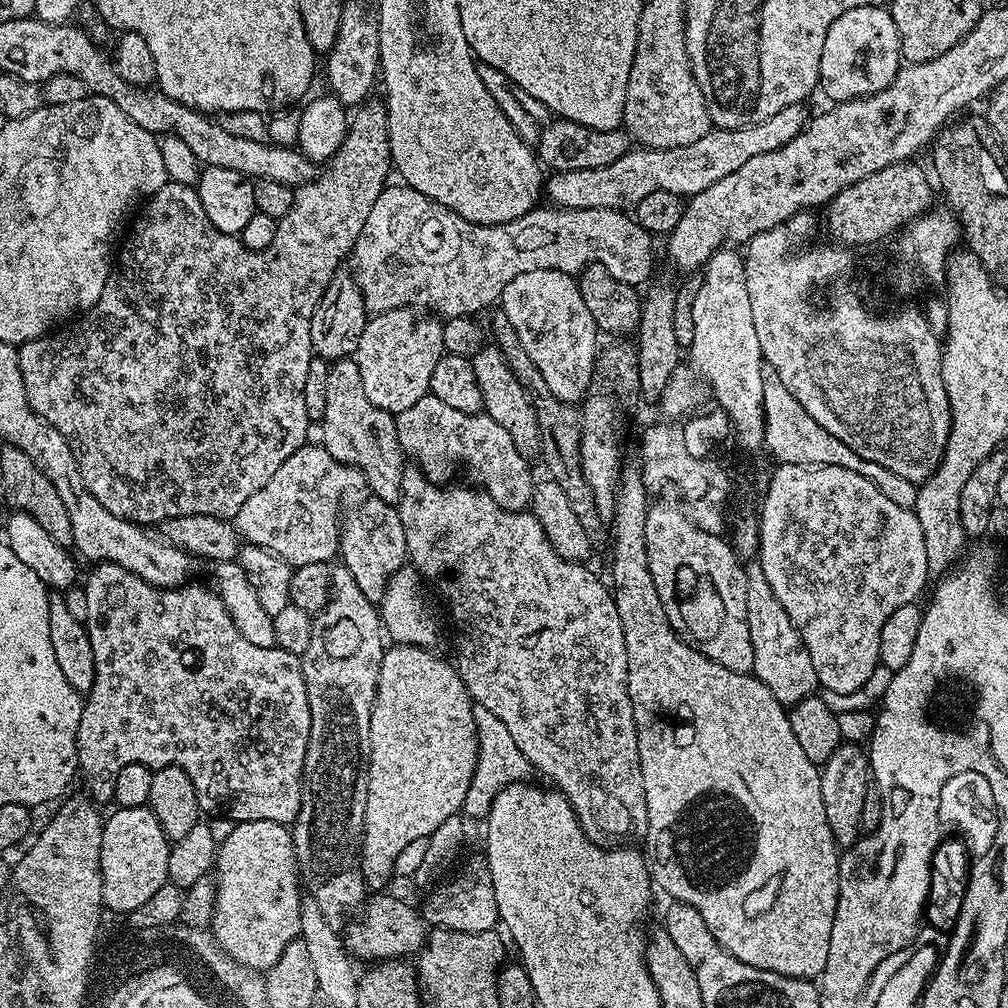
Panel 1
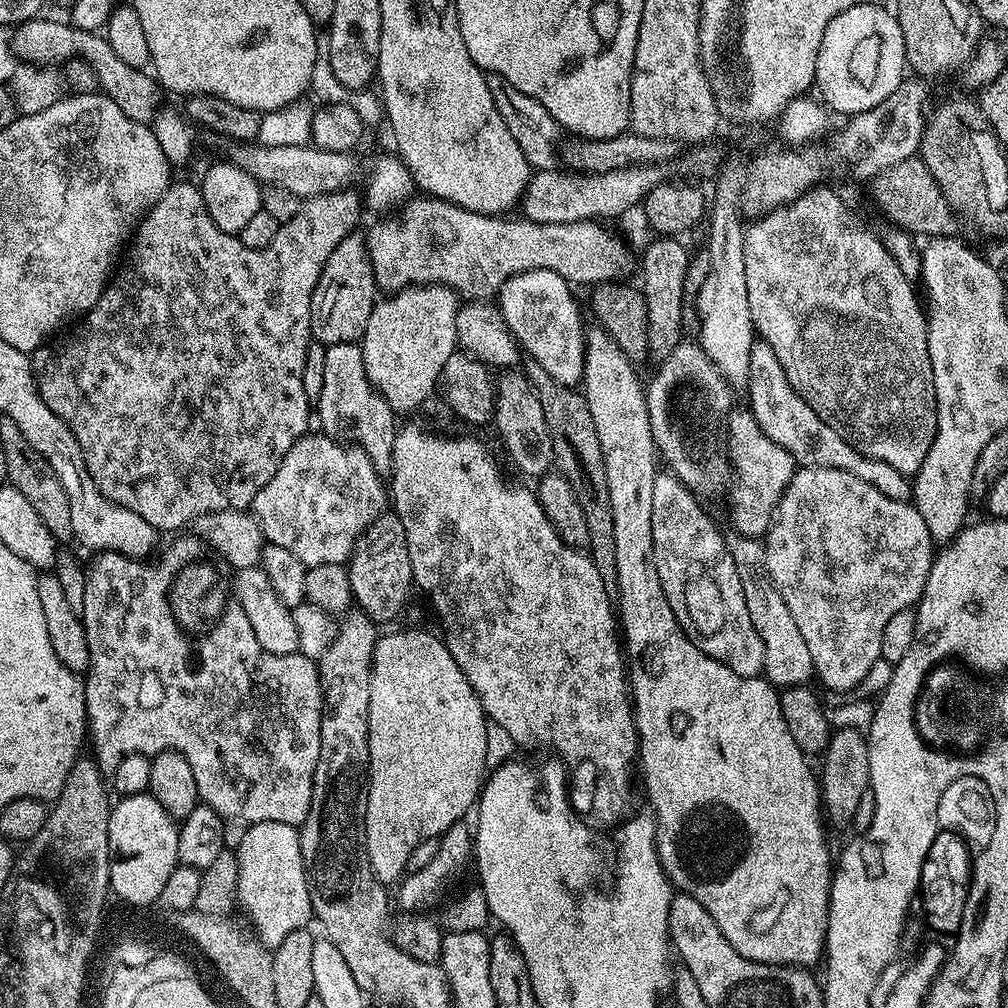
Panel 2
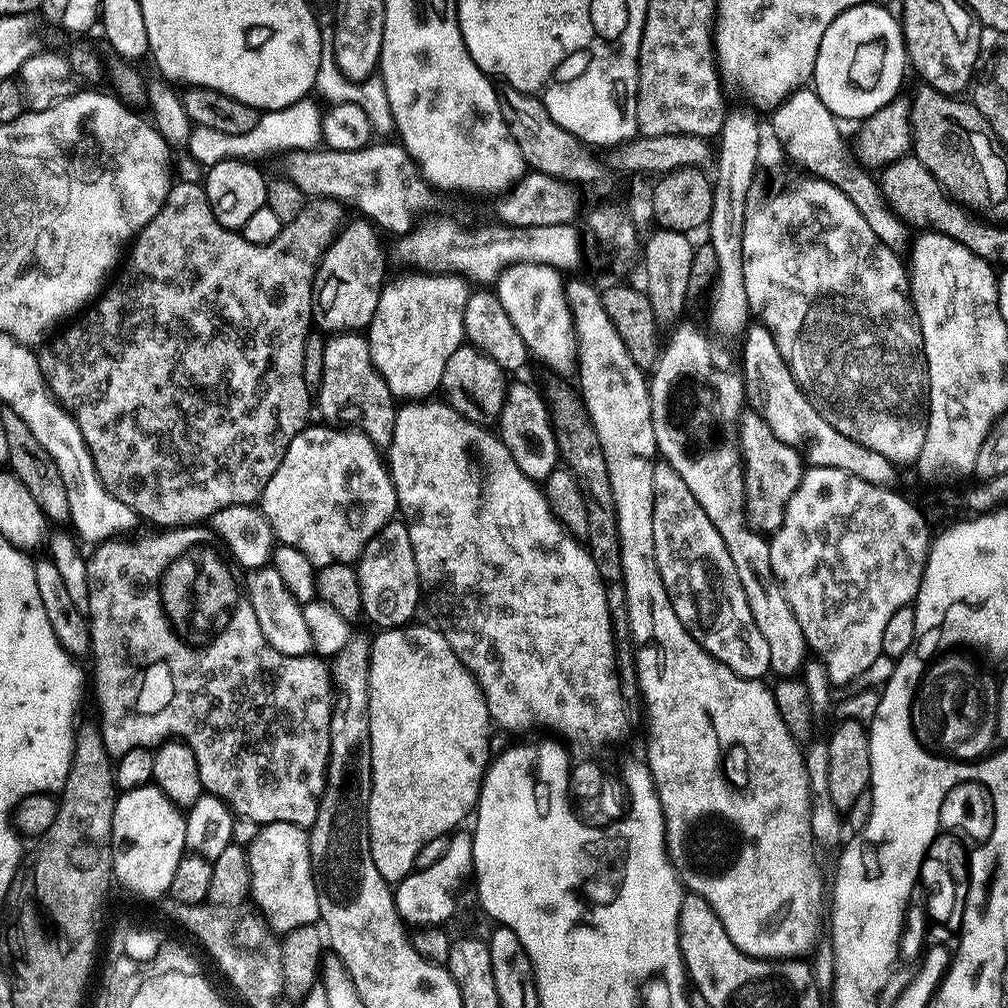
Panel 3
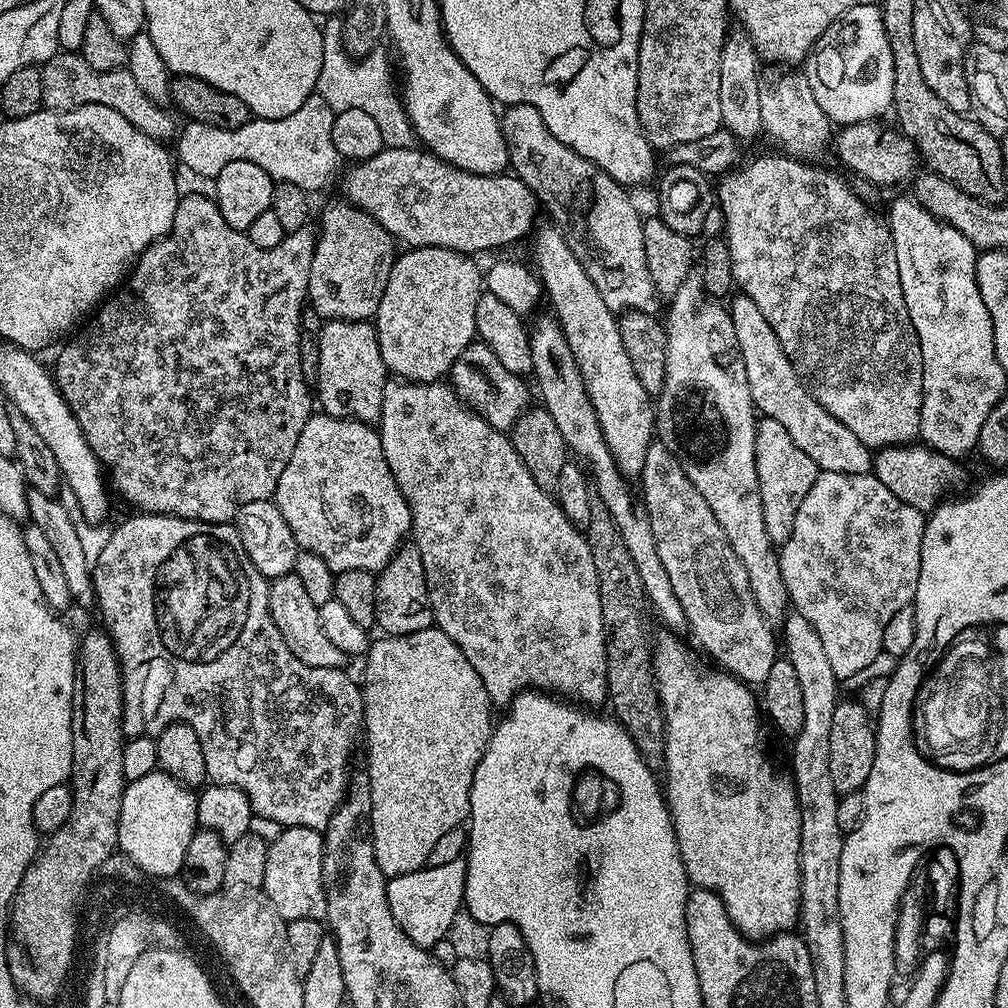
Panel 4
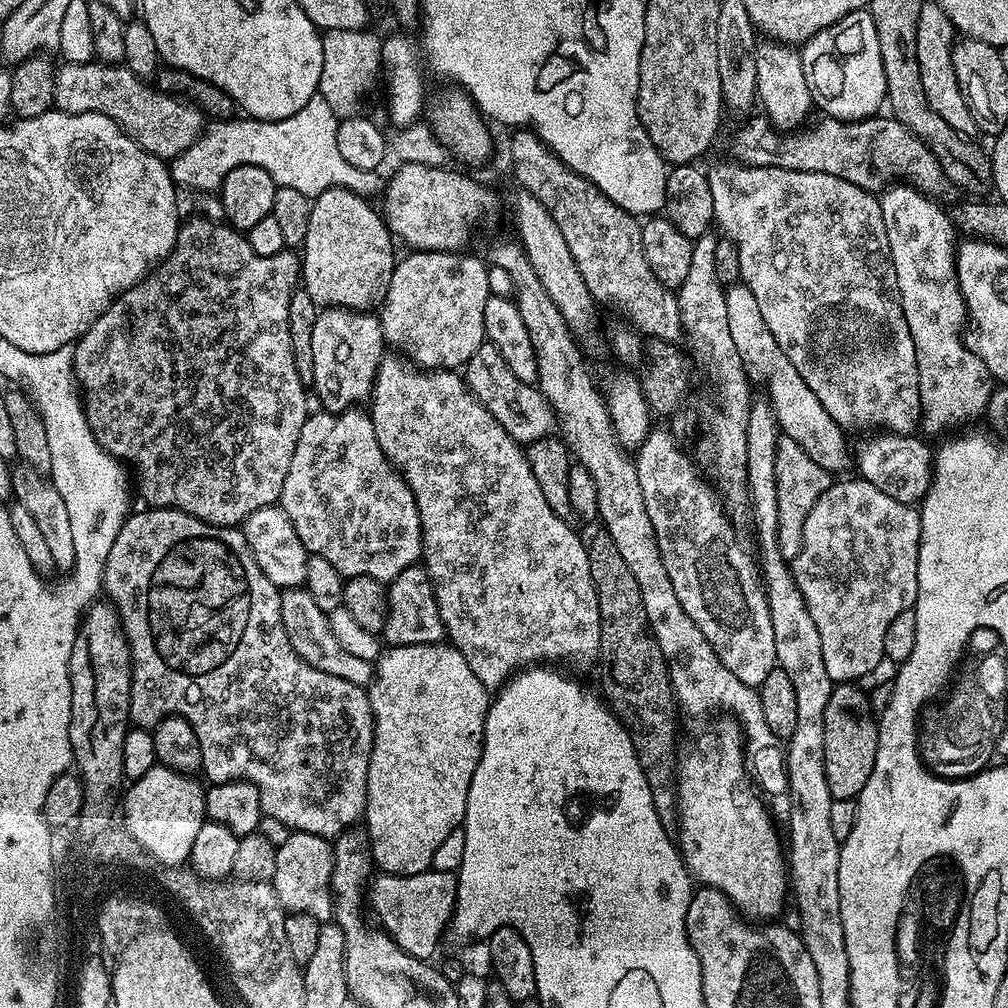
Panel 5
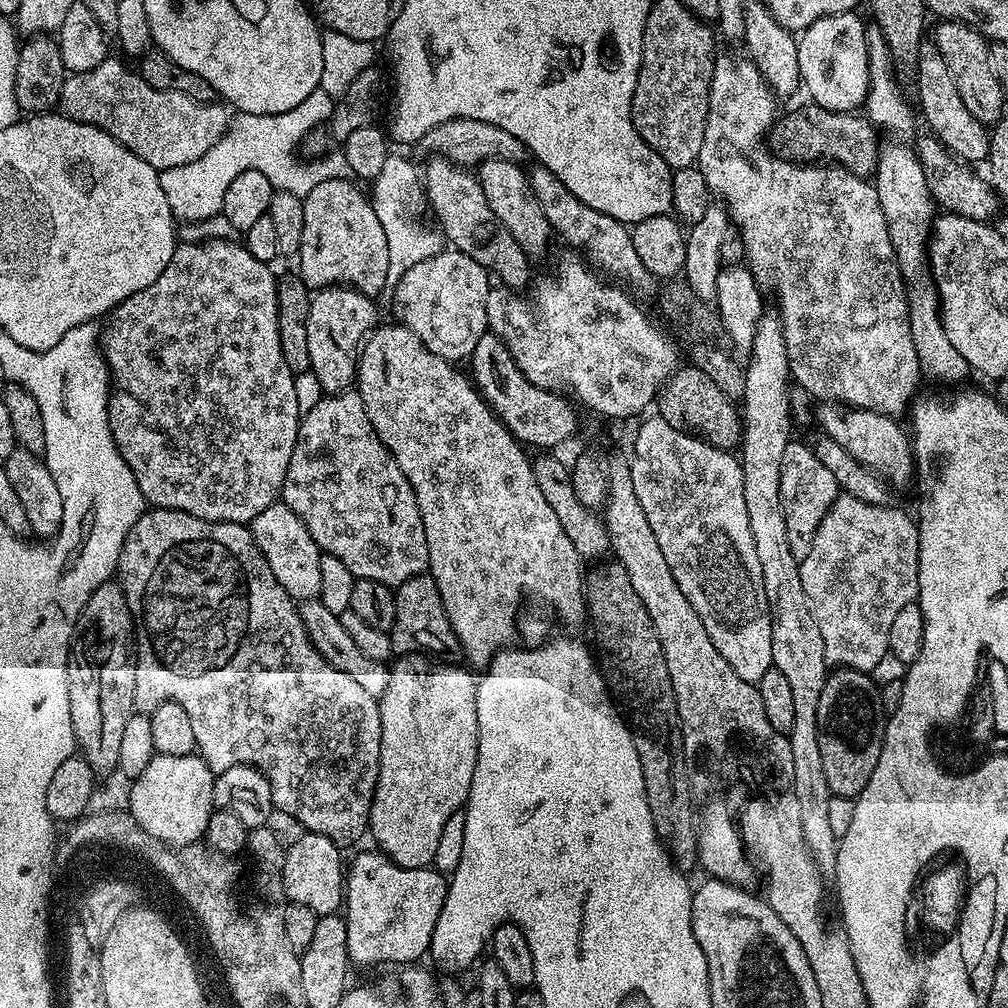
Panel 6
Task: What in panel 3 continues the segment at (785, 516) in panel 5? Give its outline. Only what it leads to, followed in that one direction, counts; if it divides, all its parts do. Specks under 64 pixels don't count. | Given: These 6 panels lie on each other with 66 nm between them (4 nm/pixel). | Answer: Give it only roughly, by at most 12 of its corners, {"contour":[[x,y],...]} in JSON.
{"contour":[[760,415],[741,419],[748,519],[784,522],[806,468]]}

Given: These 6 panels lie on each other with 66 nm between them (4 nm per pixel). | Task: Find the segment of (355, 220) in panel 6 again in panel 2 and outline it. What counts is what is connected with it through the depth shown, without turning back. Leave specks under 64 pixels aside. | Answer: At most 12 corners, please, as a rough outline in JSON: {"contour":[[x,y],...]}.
{"contour":[[365,237],[342,238],[314,290],[312,340],[357,343],[378,289]]}

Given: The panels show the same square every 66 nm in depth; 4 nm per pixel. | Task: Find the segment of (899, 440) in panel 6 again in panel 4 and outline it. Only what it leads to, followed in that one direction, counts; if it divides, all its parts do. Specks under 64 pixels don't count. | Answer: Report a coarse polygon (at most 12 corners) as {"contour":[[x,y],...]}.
{"contour":[[913,442],[879,449],[874,474],[928,514],[965,491],[959,459]]}

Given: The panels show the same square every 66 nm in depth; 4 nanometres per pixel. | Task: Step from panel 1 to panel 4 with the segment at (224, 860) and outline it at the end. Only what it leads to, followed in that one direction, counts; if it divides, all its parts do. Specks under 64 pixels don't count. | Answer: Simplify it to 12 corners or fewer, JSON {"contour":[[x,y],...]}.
{"contour":[[284,828],[263,895],[281,921],[326,917],[324,837]]}

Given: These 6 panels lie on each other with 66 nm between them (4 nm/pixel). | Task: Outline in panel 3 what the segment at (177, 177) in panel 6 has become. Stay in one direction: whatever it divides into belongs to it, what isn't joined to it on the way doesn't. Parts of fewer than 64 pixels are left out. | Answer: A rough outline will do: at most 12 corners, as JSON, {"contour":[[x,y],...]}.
{"contour":[[305,98],[261,115],[250,134],[193,127],[186,151],[203,166],[311,152],[322,108]]}

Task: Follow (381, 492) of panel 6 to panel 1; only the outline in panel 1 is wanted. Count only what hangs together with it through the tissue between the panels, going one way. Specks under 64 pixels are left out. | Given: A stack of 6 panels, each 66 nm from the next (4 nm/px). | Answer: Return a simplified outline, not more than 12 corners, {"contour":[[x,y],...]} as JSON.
{"contour":[[305,443],[234,517],[293,568],[340,550],[358,481]]}

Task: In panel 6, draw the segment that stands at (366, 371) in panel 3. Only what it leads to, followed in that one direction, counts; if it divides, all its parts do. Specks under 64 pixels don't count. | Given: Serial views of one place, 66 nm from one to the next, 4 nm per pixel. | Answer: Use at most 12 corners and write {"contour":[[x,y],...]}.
{"contour":[[347,286],[311,297],[306,343],[321,393],[357,383],[381,319]]}

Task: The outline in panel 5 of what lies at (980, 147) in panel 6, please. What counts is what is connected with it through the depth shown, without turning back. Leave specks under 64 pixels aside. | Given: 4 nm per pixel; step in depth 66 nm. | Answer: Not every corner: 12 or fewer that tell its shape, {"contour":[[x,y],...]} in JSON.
{"contour":[[934,2],[918,14],[926,102],[946,126],[977,131],[952,61],[958,33]]}

